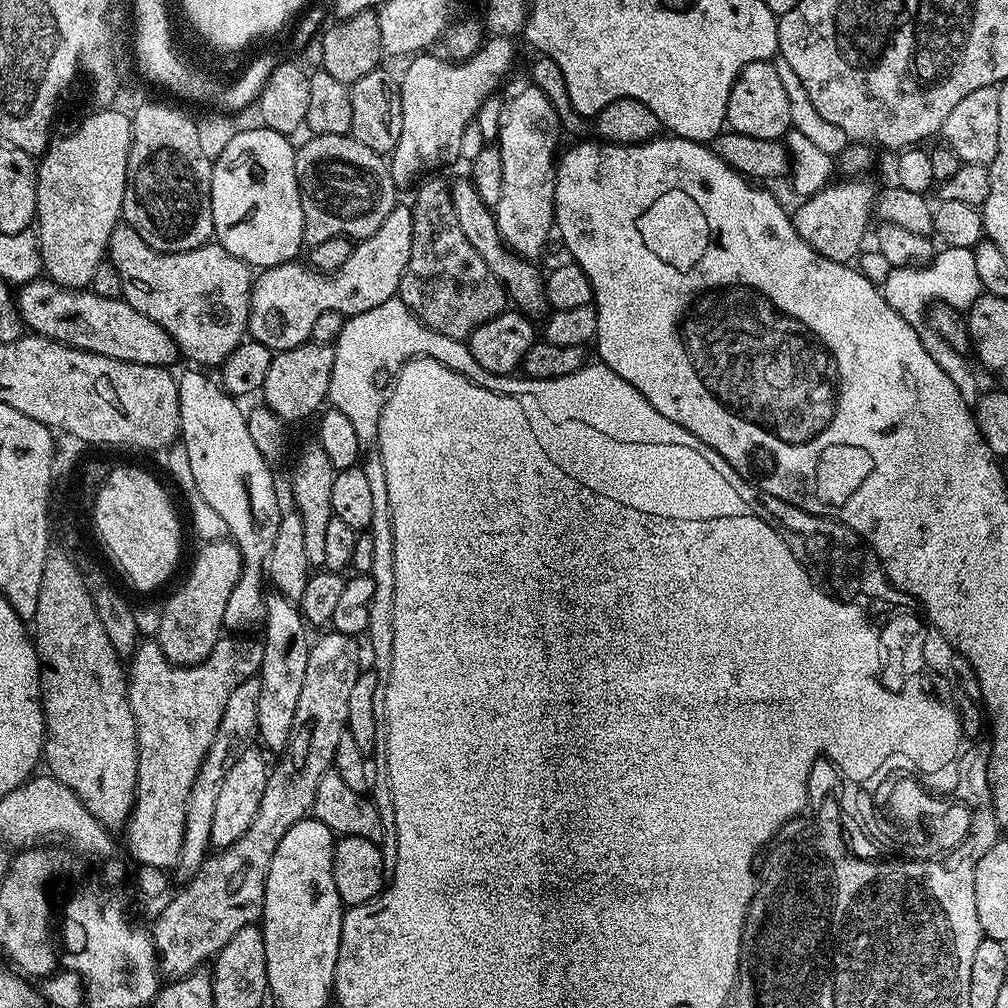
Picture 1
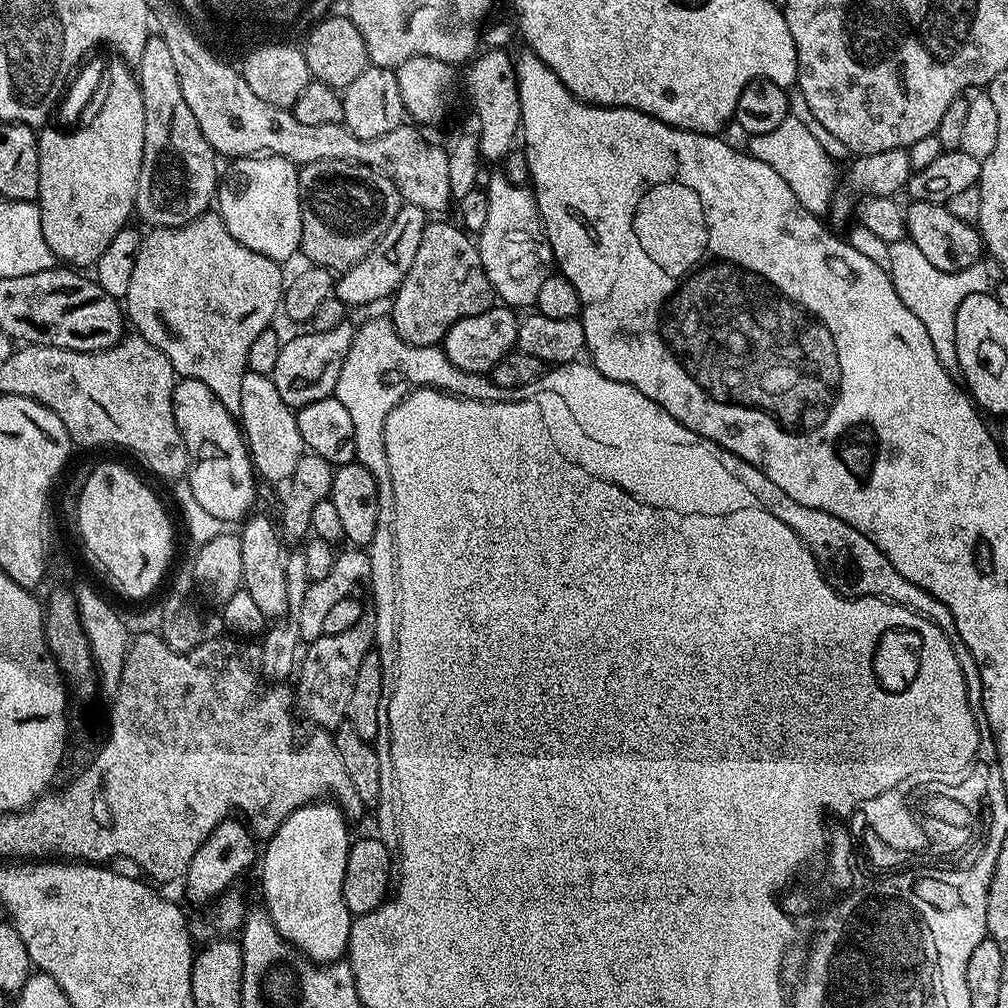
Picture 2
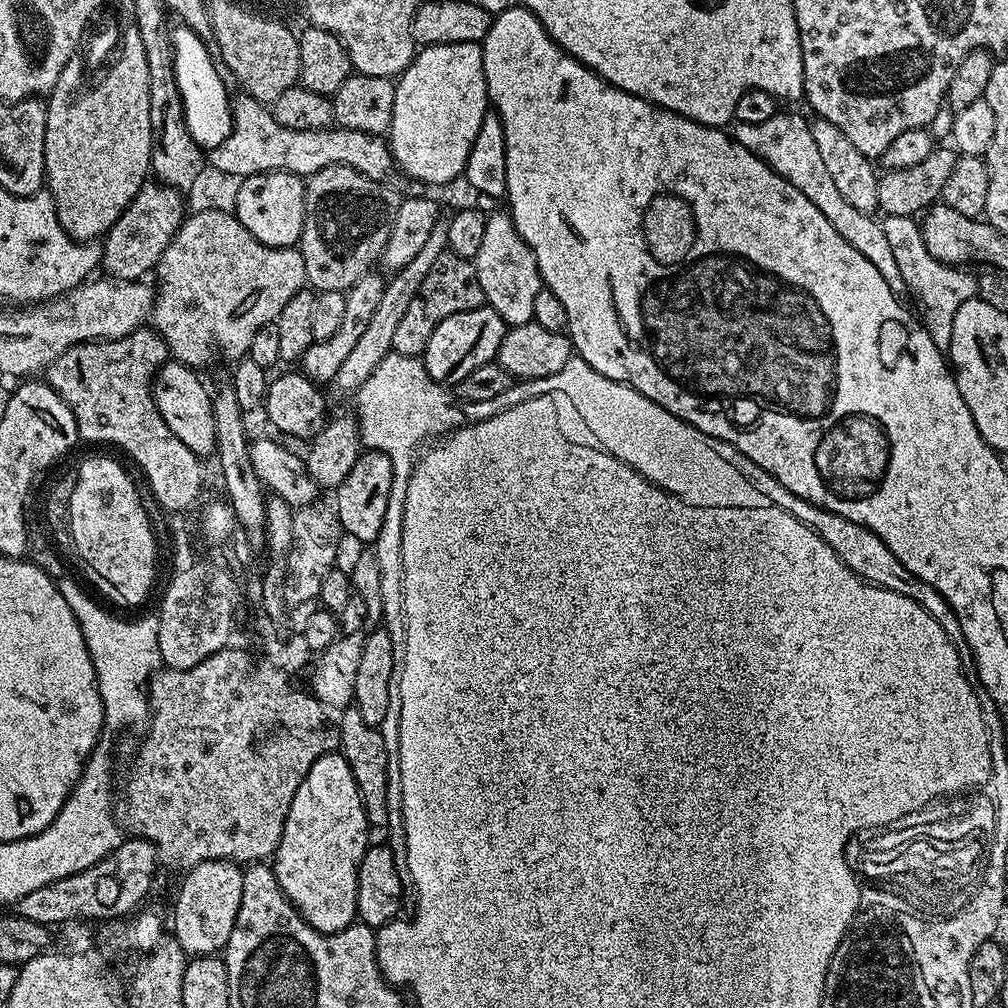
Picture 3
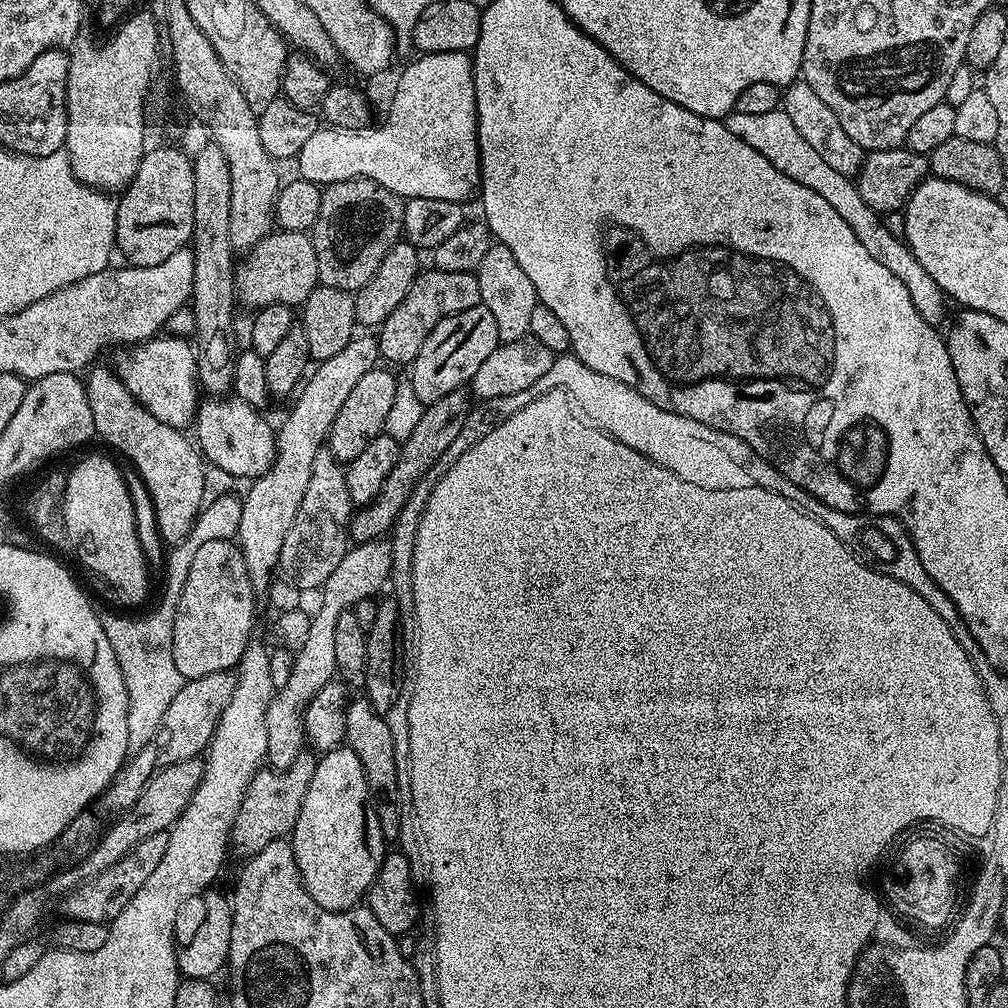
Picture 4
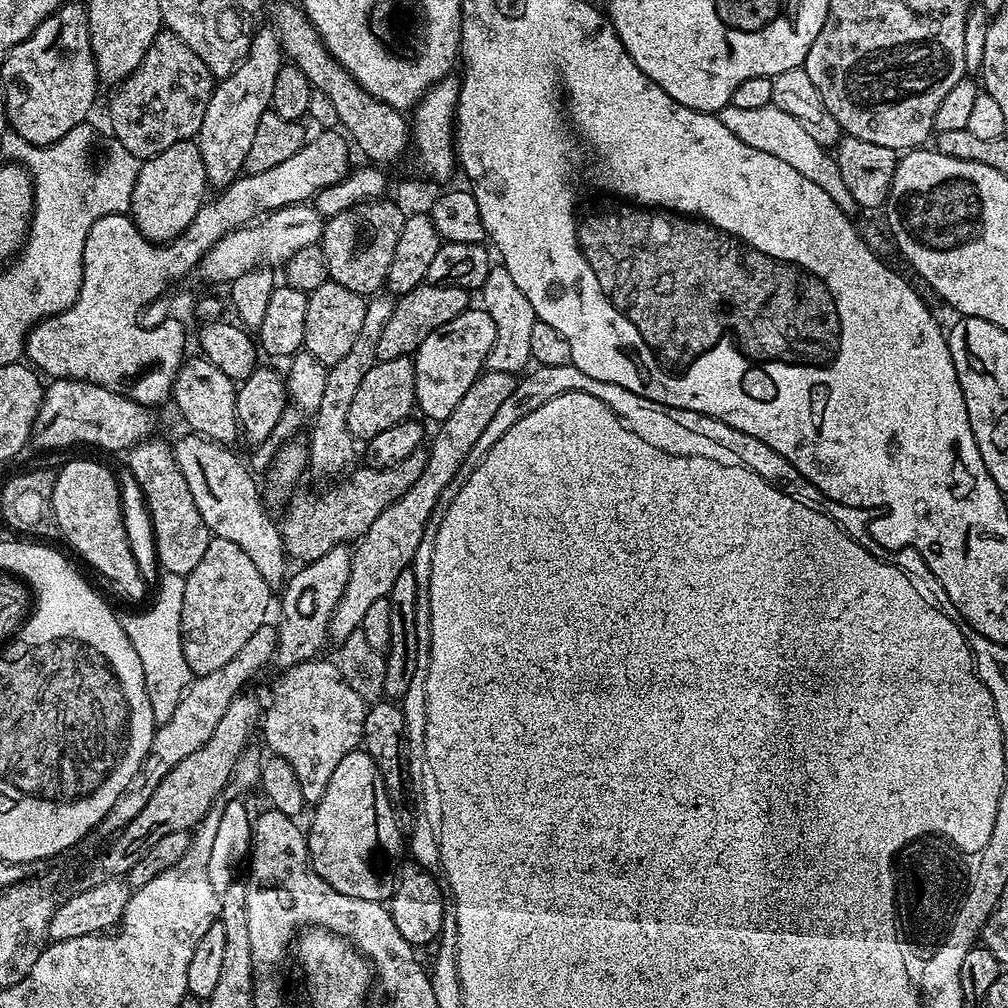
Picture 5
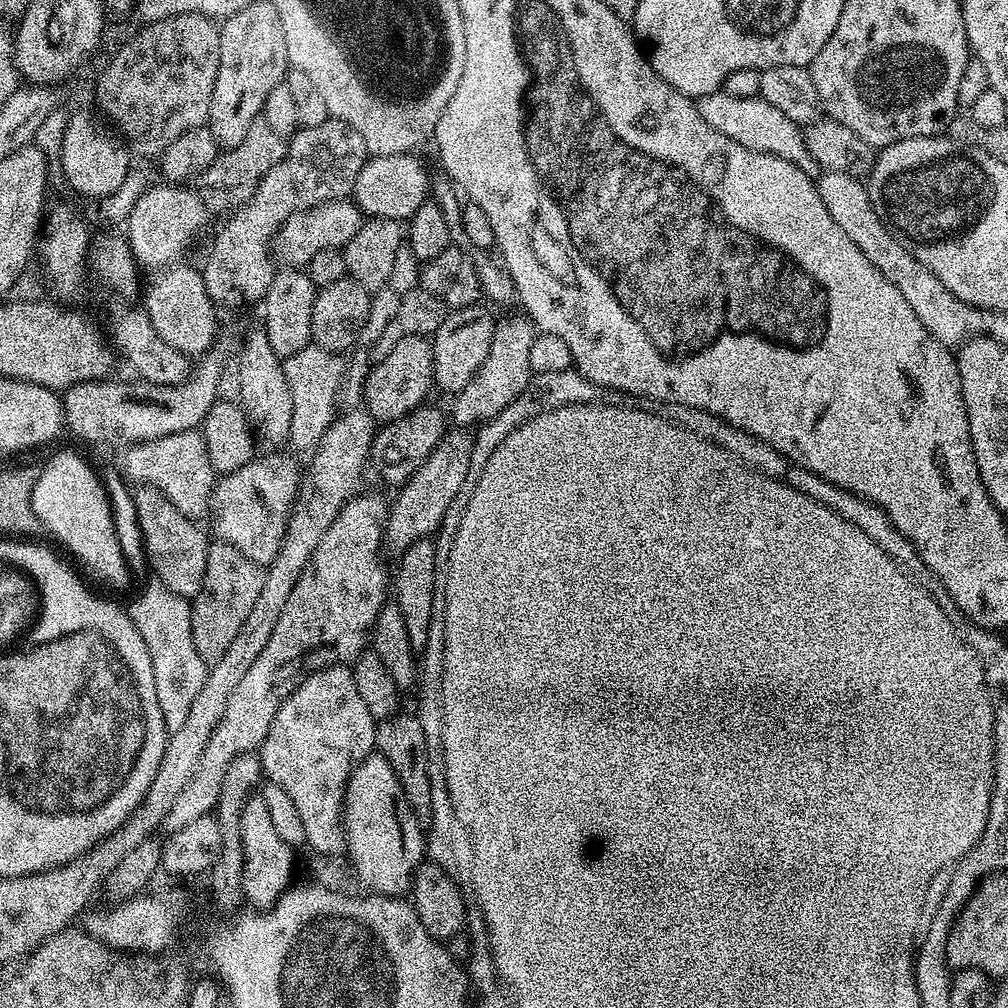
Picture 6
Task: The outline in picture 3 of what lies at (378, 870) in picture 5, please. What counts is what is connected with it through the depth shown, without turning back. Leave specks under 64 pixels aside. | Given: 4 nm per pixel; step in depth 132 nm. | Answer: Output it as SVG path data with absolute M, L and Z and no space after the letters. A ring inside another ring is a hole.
M344 753L322 754L290 802L290 814L286 814L286 826L274 853L278 886L314 930L337 932L357 919L358 868L370 846L368 832L362 798L358 798L358 786Z

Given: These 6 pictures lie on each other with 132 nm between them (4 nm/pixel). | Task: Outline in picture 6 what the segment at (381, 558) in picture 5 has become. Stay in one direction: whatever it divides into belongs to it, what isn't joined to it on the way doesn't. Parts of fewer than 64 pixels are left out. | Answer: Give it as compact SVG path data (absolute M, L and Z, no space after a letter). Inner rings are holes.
M452 430L445 431L442 442L438 442L438 446L434 446L434 454L430 454L430 458L426 458L426 462L422 462L422 466L418 466L418 470L414 470L414 474L404 484L399 485L396 501L391 501L388 510L388 520L384 524L384 544L393 554L405 552L411 544L419 540L429 539L434 533L440 529L442 518L446 514L446 510L450 506L450 502L454 502L454 498L458 498L458 490L462 490L462 481L465 480L467 472L470 470L470 458L474 454L474 436L468 430Z

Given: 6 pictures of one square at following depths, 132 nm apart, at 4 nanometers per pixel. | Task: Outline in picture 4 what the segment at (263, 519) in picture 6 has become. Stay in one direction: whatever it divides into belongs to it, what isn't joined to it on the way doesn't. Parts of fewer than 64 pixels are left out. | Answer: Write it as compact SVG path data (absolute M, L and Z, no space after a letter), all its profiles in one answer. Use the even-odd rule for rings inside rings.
M456 388L450 394L438 398L438 402L427 405L423 409L424 413L417 418L416 425L414 420L401 443L398 462L390 472L390 478L386 478L379 494L369 504L357 507L351 517L350 536L356 544L379 540L391 533L420 479L433 471L431 468L435 466L436 460L442 459L451 450L452 443L459 438L464 428L464 419L468 416L468 400L469 393L464 388Z

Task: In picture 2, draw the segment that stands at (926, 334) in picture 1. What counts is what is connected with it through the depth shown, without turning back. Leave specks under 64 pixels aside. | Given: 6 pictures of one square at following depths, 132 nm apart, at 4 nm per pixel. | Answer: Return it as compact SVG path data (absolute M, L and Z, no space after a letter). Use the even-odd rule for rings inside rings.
M907 238L888 245L888 249L890 250L890 266L887 271L895 292L902 302L906 303L906 308L925 326L930 342L933 343L934 354L937 355L942 368L953 379L959 379L961 366L958 365L955 319L963 299L968 298L970 294L984 293L991 289L992 281L990 282L986 264L982 262L972 264L958 272L938 270L923 257L922 250Z

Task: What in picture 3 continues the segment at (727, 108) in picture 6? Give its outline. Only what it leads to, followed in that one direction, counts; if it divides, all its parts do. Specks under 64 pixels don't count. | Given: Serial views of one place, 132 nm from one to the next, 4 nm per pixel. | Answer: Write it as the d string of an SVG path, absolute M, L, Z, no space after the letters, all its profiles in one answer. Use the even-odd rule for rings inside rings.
M777 110L774 118L766 118L766 122L733 123L730 135L742 146L746 146L750 154L766 162L766 166L786 178L786 182L790 182L794 190L806 194L806 198L810 198L810 202L814 202L814 206L822 210L826 222L830 222L830 226L834 226L834 230L838 230L838 234L842 234L842 238L846 238L846 242L850 242L850 246L854 246L854 250L858 250L858 254L862 254L862 258L866 258L866 262L870 262L870 266L874 266L874 270L878 270L882 278L886 278L886 286L890 286L895 296L903 297L908 292L907 284L898 270L897 259L889 249L881 221L875 215L854 210L854 206L850 206L850 202L842 198L838 186L834 186L834 181L830 179L830 173L822 162L822 154L814 142L814 134L807 119L804 121L796 112Z

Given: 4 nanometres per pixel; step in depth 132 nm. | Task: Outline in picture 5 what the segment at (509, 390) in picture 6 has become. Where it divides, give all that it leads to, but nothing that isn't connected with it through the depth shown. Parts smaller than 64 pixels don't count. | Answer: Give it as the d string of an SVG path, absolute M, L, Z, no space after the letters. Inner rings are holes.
M503 266L489 267L486 274L486 282L478 290L478 296L481 296L482 307L488 312L495 324L495 340L491 354L488 355L486 366L489 371L518 374L527 369L526 364L531 363L530 341L531 327L534 326L536 315L534 314L534 306L530 306L530 302L526 299L526 294L522 294L522 290L518 290L518 286L514 283L514 278L510 278L510 270L506 270Z

